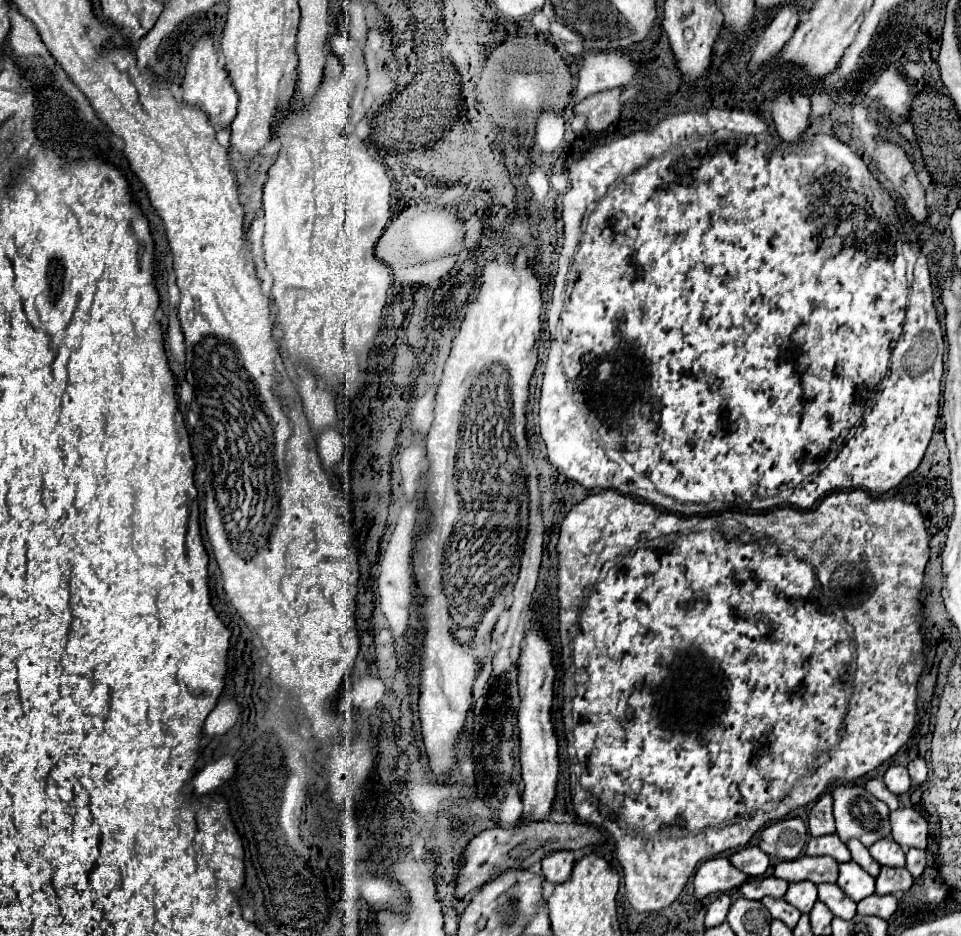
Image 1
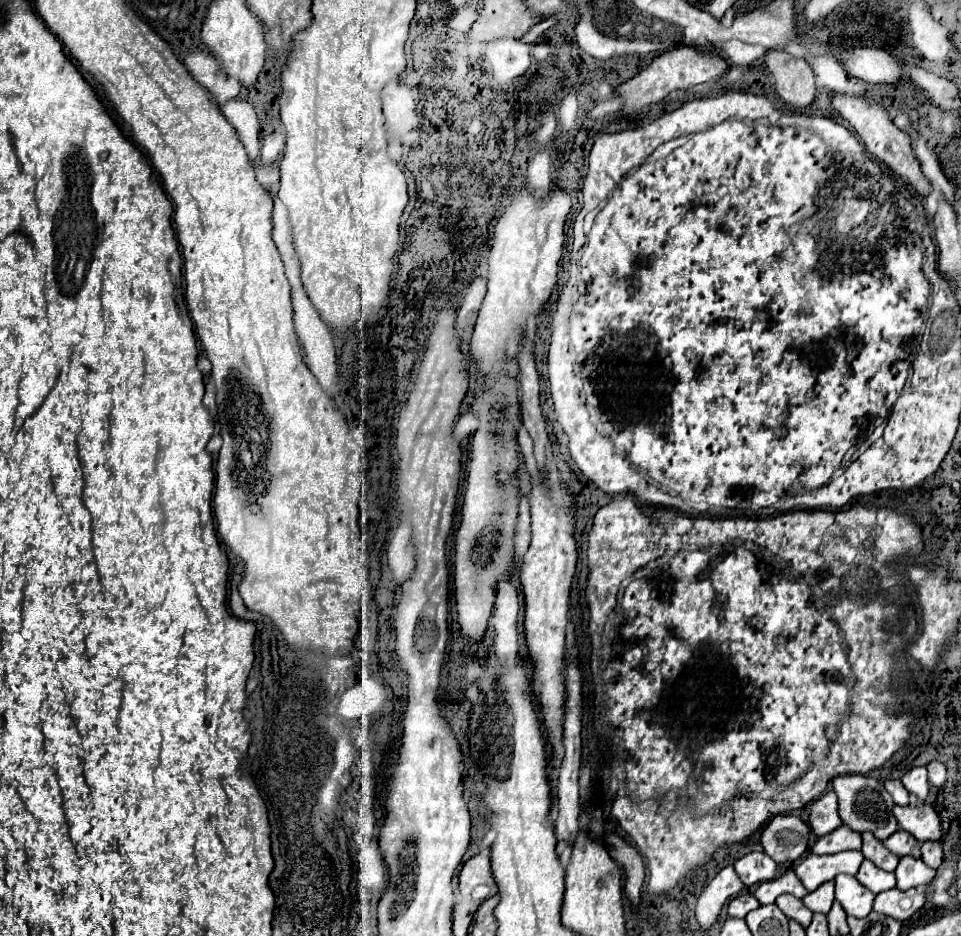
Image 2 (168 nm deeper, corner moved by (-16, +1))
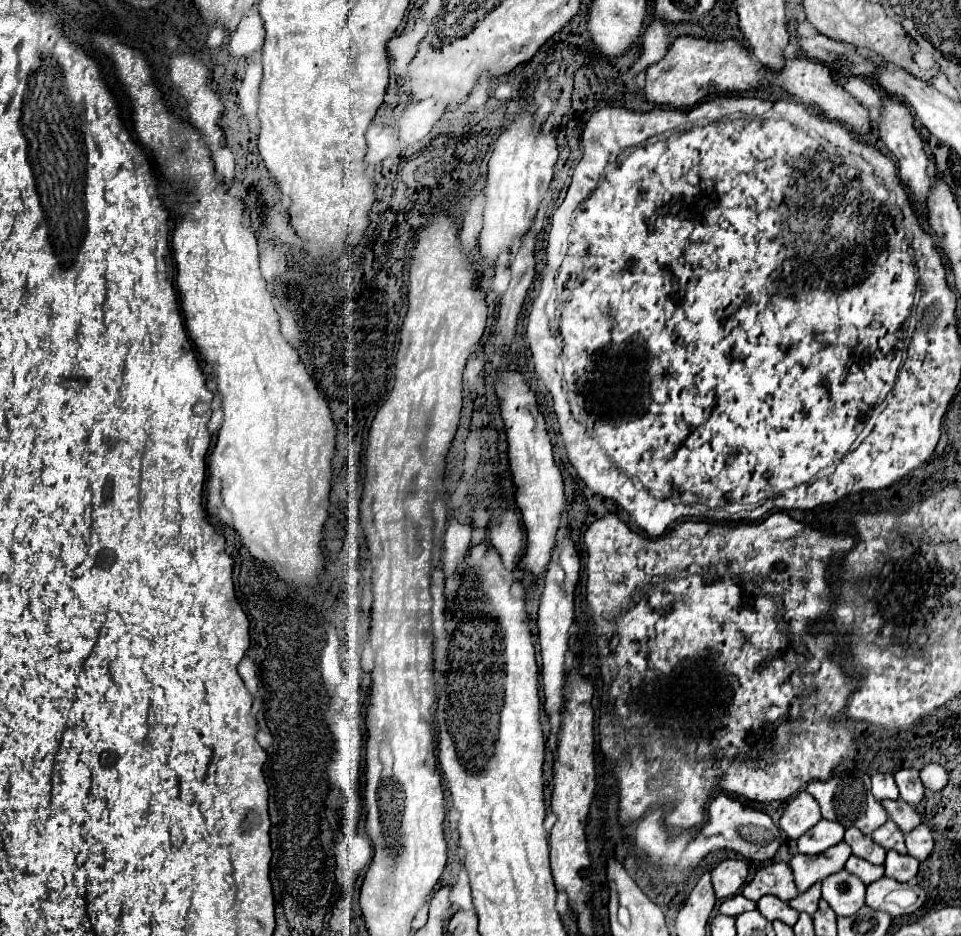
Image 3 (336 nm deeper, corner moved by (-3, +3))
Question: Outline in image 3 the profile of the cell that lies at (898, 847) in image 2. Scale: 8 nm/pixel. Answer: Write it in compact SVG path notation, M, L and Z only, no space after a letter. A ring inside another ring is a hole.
M887 819L879 829L875 829L875 833L871 837L883 849L895 849L897 853L907 853L905 843L903 843L903 833L897 829L897 825L891 819Z

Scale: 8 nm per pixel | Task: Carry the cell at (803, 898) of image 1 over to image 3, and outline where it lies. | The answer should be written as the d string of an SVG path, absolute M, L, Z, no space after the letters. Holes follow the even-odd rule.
M815 883L811 889L807 889L805 893L799 893L795 899L791 899L789 905L797 911L805 911L805 913L813 915L819 899L821 899L821 883Z

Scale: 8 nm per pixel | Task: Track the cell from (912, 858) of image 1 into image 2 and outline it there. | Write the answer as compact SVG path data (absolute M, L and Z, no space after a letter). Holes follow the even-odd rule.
M922 843L922 861L932 867L938 869L942 863L942 847L940 843Z

